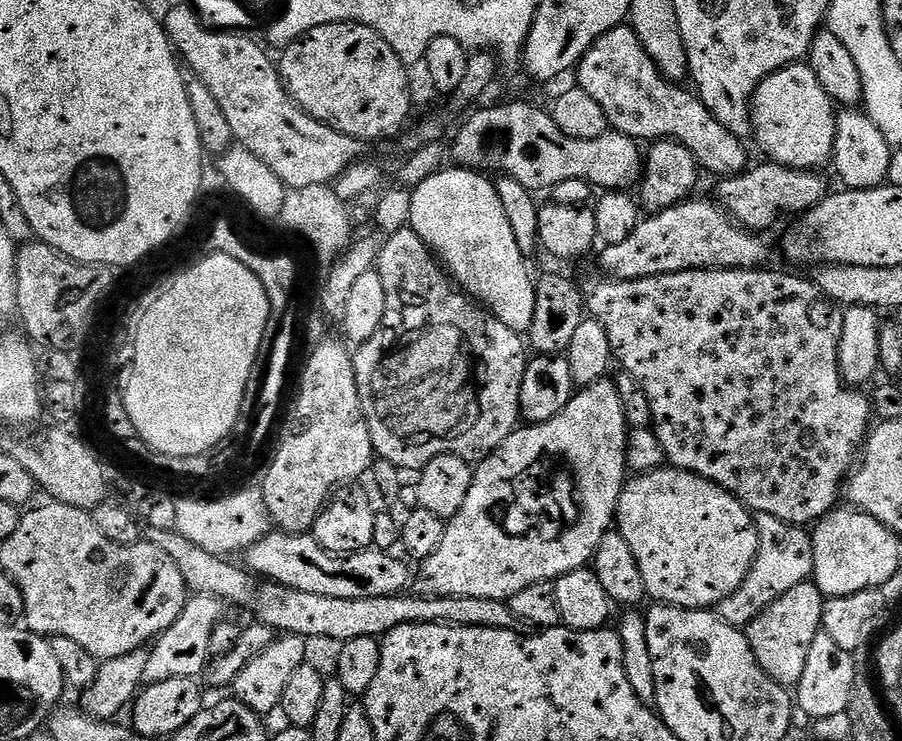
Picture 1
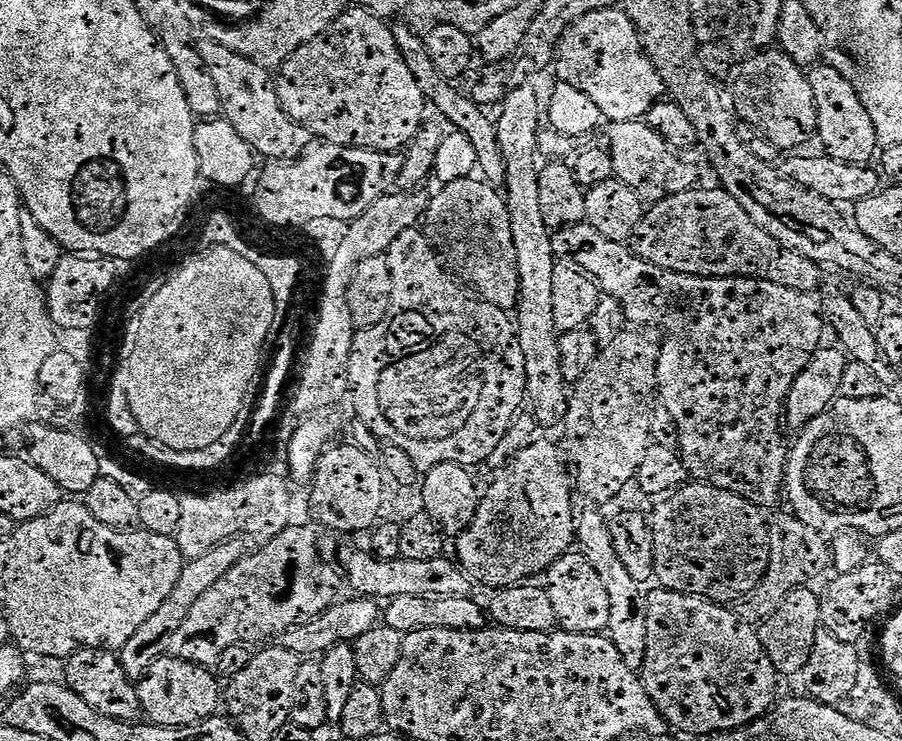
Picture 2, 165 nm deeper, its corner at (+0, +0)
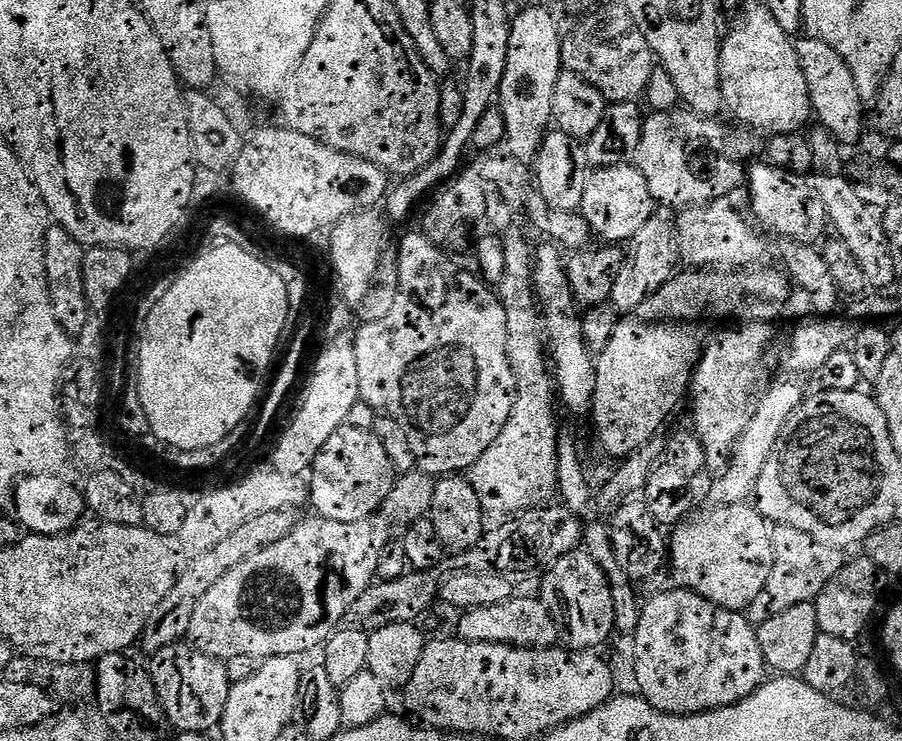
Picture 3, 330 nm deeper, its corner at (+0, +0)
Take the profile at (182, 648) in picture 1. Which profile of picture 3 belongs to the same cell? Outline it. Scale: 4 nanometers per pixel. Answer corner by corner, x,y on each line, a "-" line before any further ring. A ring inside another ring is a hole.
415,470
413,472
401,475
396,482
396,489
386,498
386,502
382,506
384,516
380,516
380,520
372,520
366,518
362,522
334,522
333,524
305,524
301,519
300,525
292,531
292,540
285,540
284,544
274,542
276,548
266,546
268,552
264,550
264,556
257,556
252,553
256,560
251,556
247,556
240,564
236,564
228,570
226,574
222,574
222,578
218,578
214,582
214,586
210,586
210,590
206,590
204,597
198,602
198,606
192,612
192,621
188,627
187,639
190,641
191,647
197,648
202,654
213,656
215,660
223,660
227,662
230,658
242,658
249,656
258,661
265,661
270,656
291,656
293,653
308,652
311,648
319,649
325,643
326,637
329,635
330,628
320,624
327,616
344,616
348,611
351,600
360,595
373,583
372,575
376,572
376,567
380,564
380,555
384,552
384,547
391,540
399,541
409,527
416,521
416,500
420,500
420,484
424,484
424,500
432,500
434,491
434,480
431,475
425,474
423,471

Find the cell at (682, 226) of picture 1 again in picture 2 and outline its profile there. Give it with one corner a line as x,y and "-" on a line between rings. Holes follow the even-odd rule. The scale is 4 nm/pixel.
697,186
679,192
665,200
655,201
645,211
634,233
634,251
651,264
691,276
752,276
756,280
778,282
799,292
815,293
824,280
825,269
811,261
803,251
783,248
764,228
752,221
752,216
731,196
720,188

